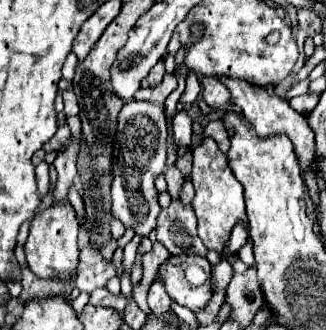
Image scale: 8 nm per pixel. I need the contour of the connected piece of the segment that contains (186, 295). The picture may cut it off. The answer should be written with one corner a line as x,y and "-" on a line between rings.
175,255
175,257
169,257
157,271
157,279
165,285
165,291
169,293
169,297
179,303
179,305
185,305
189,307
191,311
197,311
197,309
203,309
209,299
211,299
211,281
205,281
203,285
195,287
195,285
189,285
185,281
185,267
189,263
197,263
201,265
203,269
211,269
209,261
205,257
197,257
197,255

